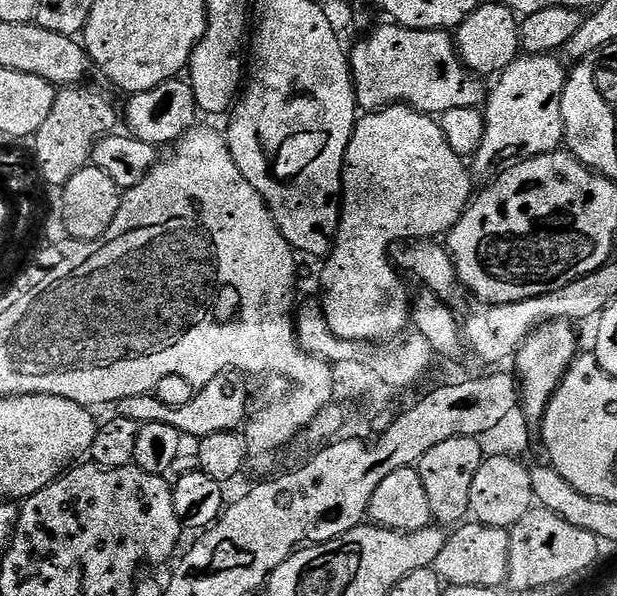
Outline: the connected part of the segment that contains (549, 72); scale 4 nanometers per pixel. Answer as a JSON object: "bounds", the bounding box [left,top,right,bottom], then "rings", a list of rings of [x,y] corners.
{"bounds":[475,53,567,171],"rings":[[[525,53],[518,57],[506,71],[496,76],[497,84],[494,85],[493,91],[491,87],[483,104],[485,132],[475,156],[479,170],[485,171],[488,167],[495,166],[496,163],[509,165],[522,159],[534,159],[537,155],[545,155],[548,151],[558,150],[562,146],[565,126],[561,116],[561,94],[565,88],[567,67],[564,67],[557,58],[558,56],[553,53],[548,55]]]}

